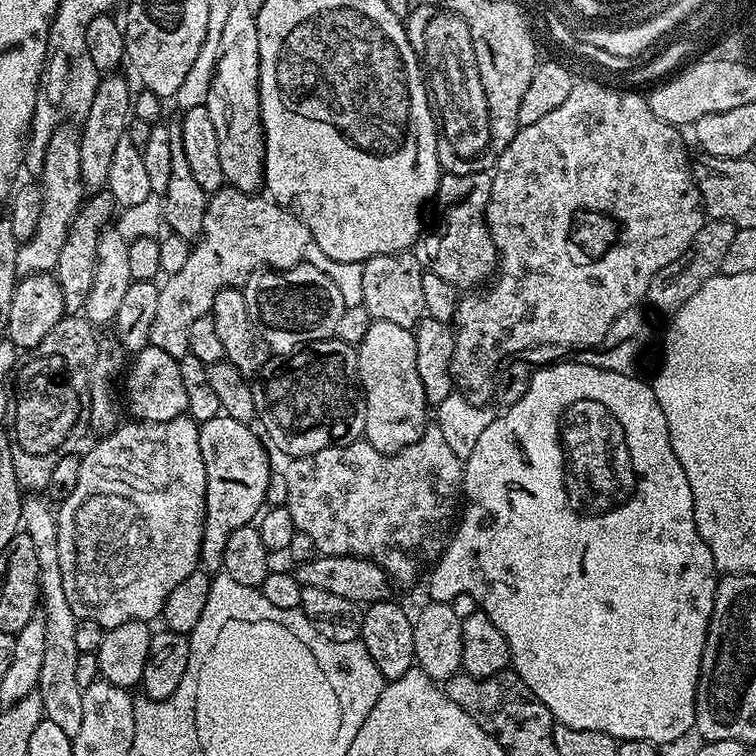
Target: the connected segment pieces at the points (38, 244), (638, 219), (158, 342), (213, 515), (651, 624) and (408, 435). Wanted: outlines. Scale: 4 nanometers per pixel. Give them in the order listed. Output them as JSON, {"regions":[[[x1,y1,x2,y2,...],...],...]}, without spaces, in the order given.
{"regions":[[[62,126,52,135,46,150,44,168,38,173,42,194,42,218,38,218,38,230,34,238,23,241,17,250,17,277,23,278,39,272,52,272,58,262,58,254,66,242,66,234,86,199,82,170,78,170,80,133,75,127]],[[577,79,562,106,557,106,551,114,544,115,539,122,534,122,531,126,517,127,516,137,508,143,506,150,502,150,502,154,496,157,496,167,491,173,490,202,484,219,487,220,488,229,496,243,498,267,494,279,487,285,488,292,473,291,465,295,456,308,452,383,457,389,476,394,472,392,486,387,487,384,489,387,502,365,525,352,527,348,543,344,561,344,571,349,575,344,599,344,606,330,610,330,610,326,623,312,633,311,639,305,636,303,647,297,651,279,664,266,668,266,687,251,699,228,704,225,705,208,693,176,693,161,688,160,688,148,684,145,683,134,680,133,683,131,677,125,667,124,662,118,658,118,654,110,650,110,647,95,639,96,636,93,639,91,620,88,607,88,596,80]],[[225,186,211,193,206,206,206,218,202,218,202,234,191,245,186,262,178,274,167,277,160,284,158,310,154,314,154,326,150,326,151,347,166,350,166,354,177,358,189,355,190,326,198,318,209,315,214,306,214,298,227,288,240,288,255,272,281,268,292,268,307,257,310,247,308,227,290,208,283,208,275,200,264,194,243,192]],[[225,414,200,424,198,446,202,446,202,462,206,462,206,510,200,564,212,574,219,573,224,567,224,551,230,534,252,524,265,507,272,468,268,465,265,441,260,441,255,431,257,429,251,423,243,424]],[[557,362,549,364,546,368,537,368,536,373,530,378,530,386,526,390,526,394,522,394,522,398,518,398,518,402,507,405,501,411,504,412,501,416,500,413,493,415,490,426,486,426,486,430,479,436,474,450,470,450,470,454,464,460,462,496,466,503,463,505,462,515,459,517,458,523,455,525,448,541,448,548,441,554,440,559,436,561,431,571,427,573,427,599,437,604,451,604,454,598,458,598,458,594,470,594,470,598,474,598,477,609,485,612,490,618,490,622,494,622,494,626,498,626,498,630,502,630,502,634,508,643,511,667,520,675,522,682,526,682,526,686,530,686,530,690,546,706,546,710,550,710,555,723,565,724,574,730,601,732,612,737,617,742,629,740,630,738,642,738,657,746,672,744,675,740,682,739,688,731,691,733,696,722,696,687,700,677,700,663,702,662,702,650,704,649,706,634,708,633,708,623,714,610,718,569,714,558,710,554,710,546,706,546,706,542,702,542,702,538,698,534,698,526,694,522,694,498,690,494,690,482,686,482,686,470,682,470,682,462,678,462,678,458,672,449,670,434,666,426,666,414,662,414,660,400,654,394,651,383,644,381,643,384,640,378,636,376,627,376,626,374,611,372,605,368,597,368,591,362,585,362,585,364,568,363]],[[373,320,366,338,356,348,356,367,364,394,364,434,374,450,397,452,414,442,430,424,430,406,418,378,414,331,394,322]]]}

